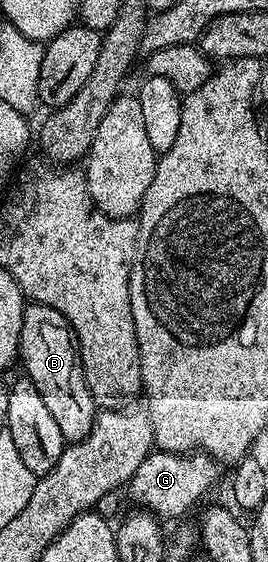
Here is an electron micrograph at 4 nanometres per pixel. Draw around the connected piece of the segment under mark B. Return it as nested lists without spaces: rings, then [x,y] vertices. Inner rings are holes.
[[[40,302],[24,305],[19,358],[21,366],[23,362],[27,369],[24,370],[26,377],[31,379],[37,392],[41,392],[41,400],[45,400],[53,420],[57,420],[64,443],[85,441],[94,426],[97,400],[89,392],[79,347],[67,317],[57,312],[57,308],[49,308]]]

